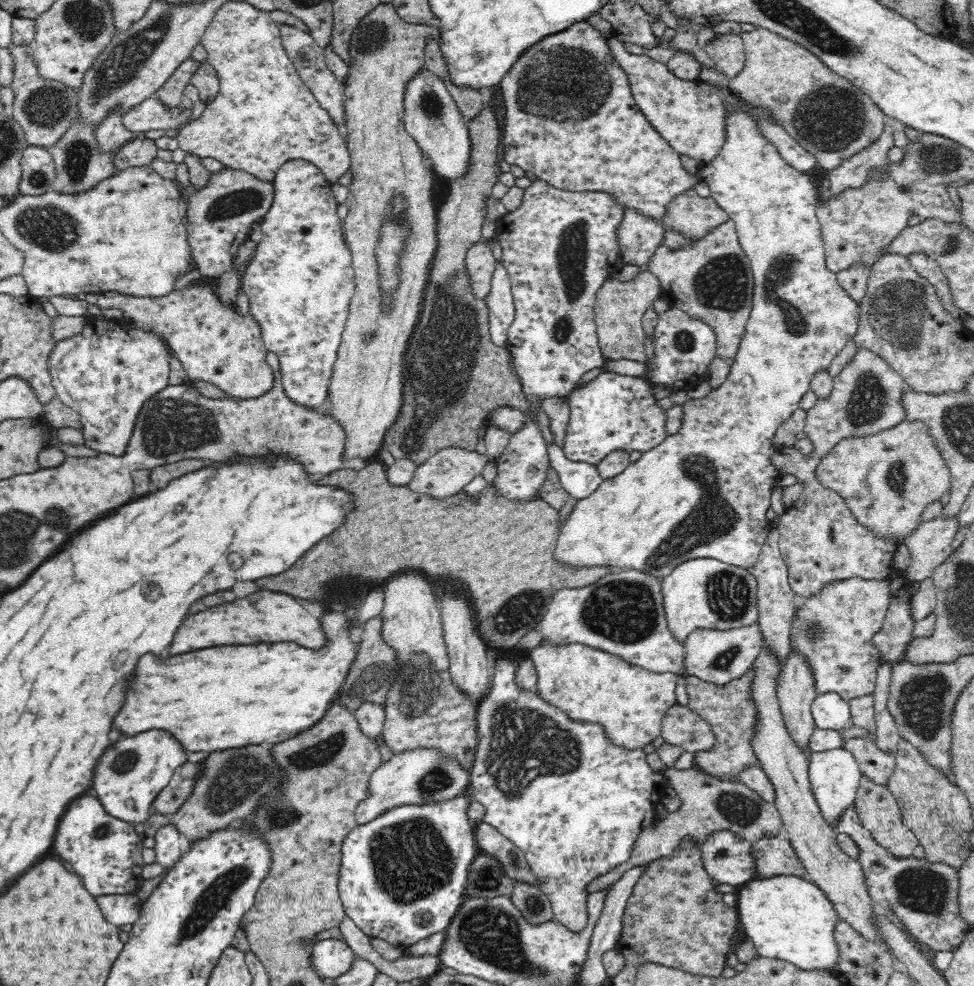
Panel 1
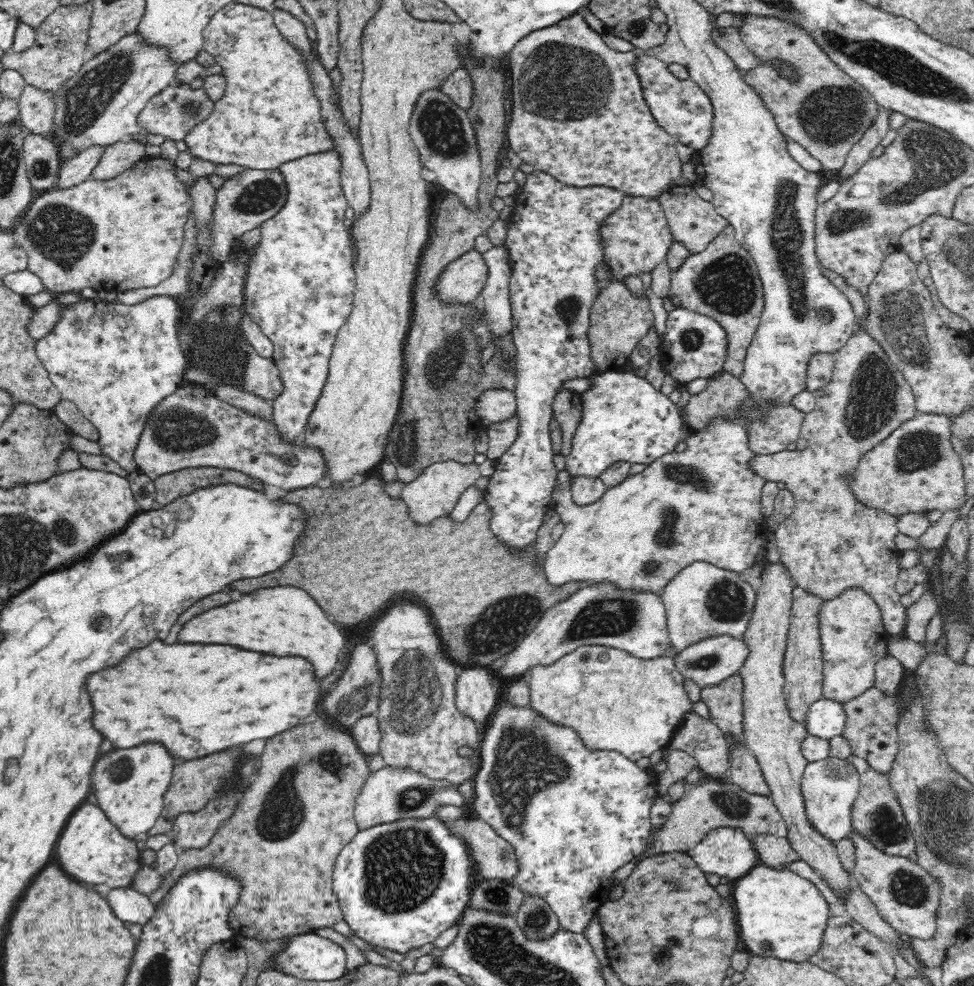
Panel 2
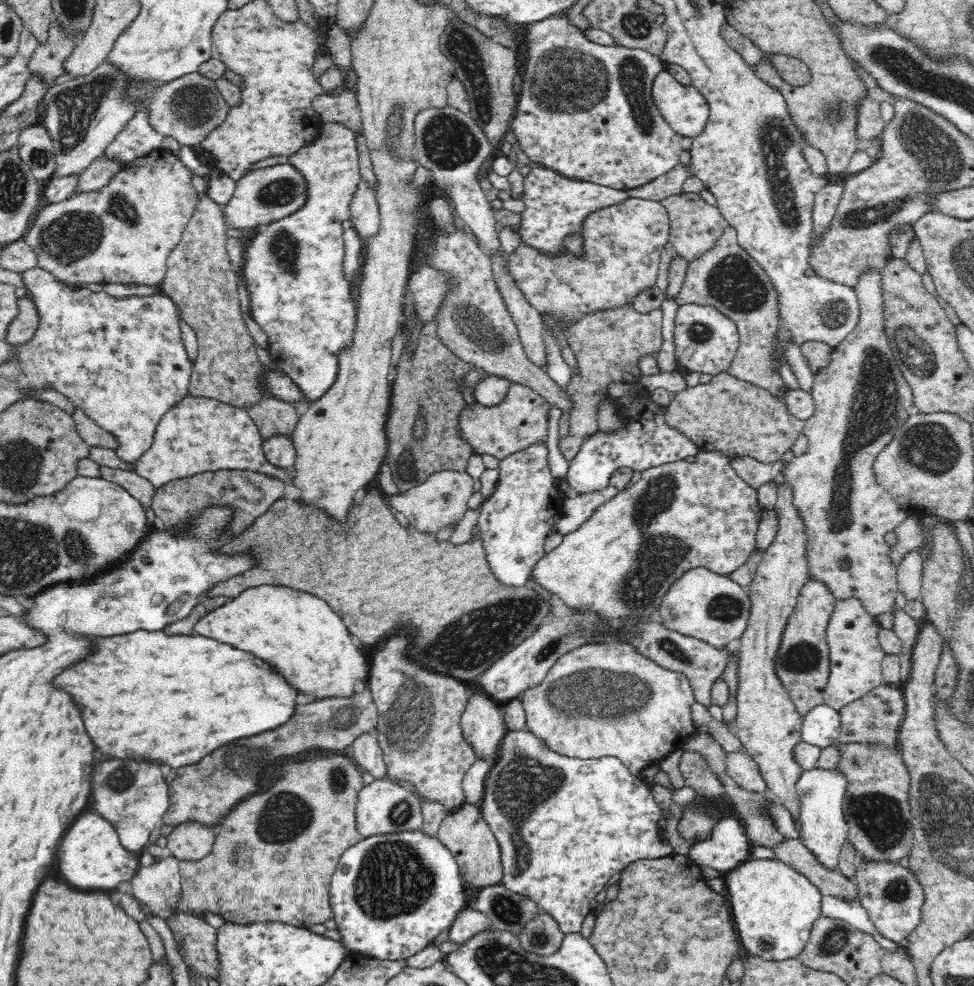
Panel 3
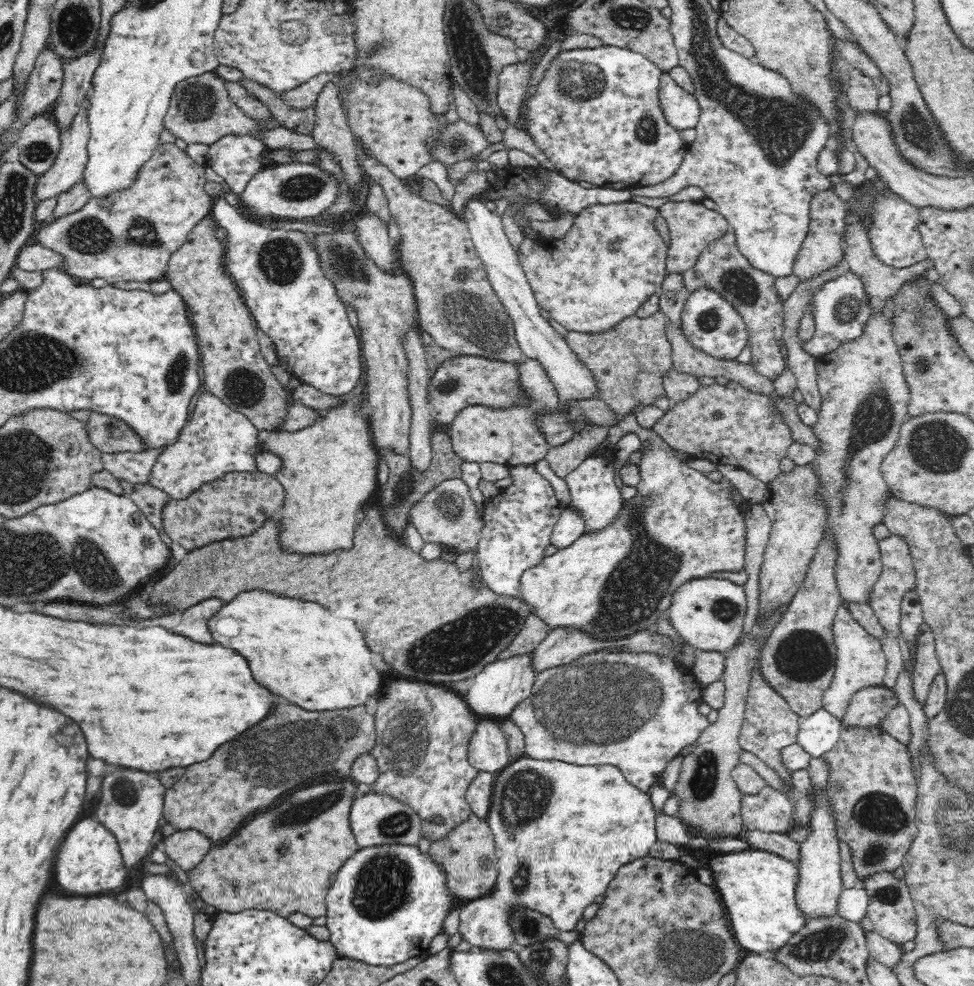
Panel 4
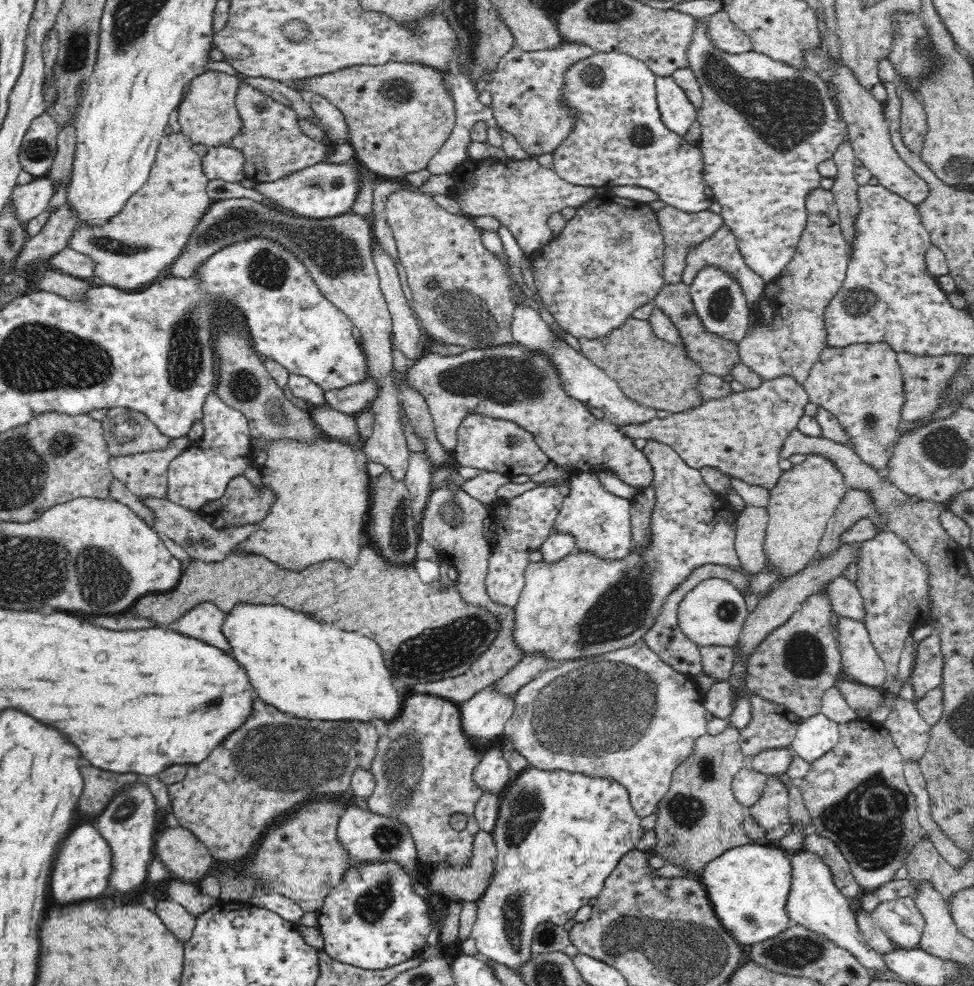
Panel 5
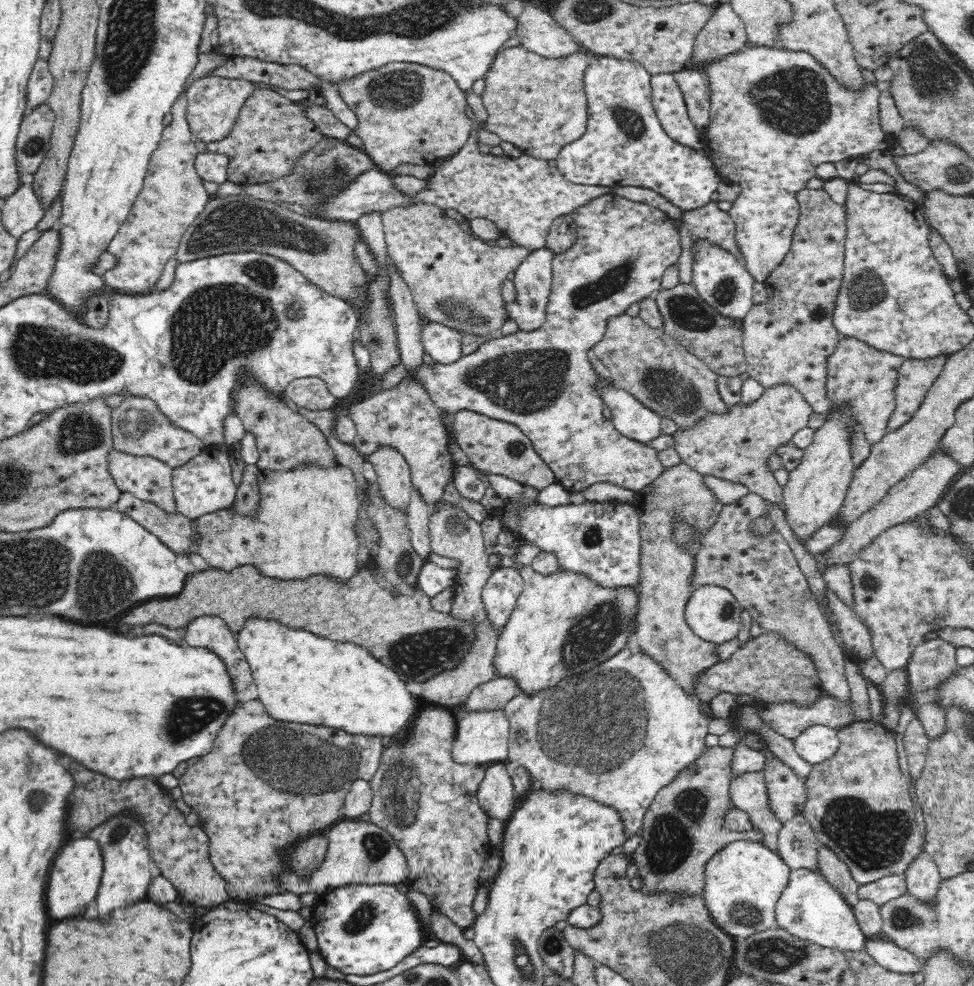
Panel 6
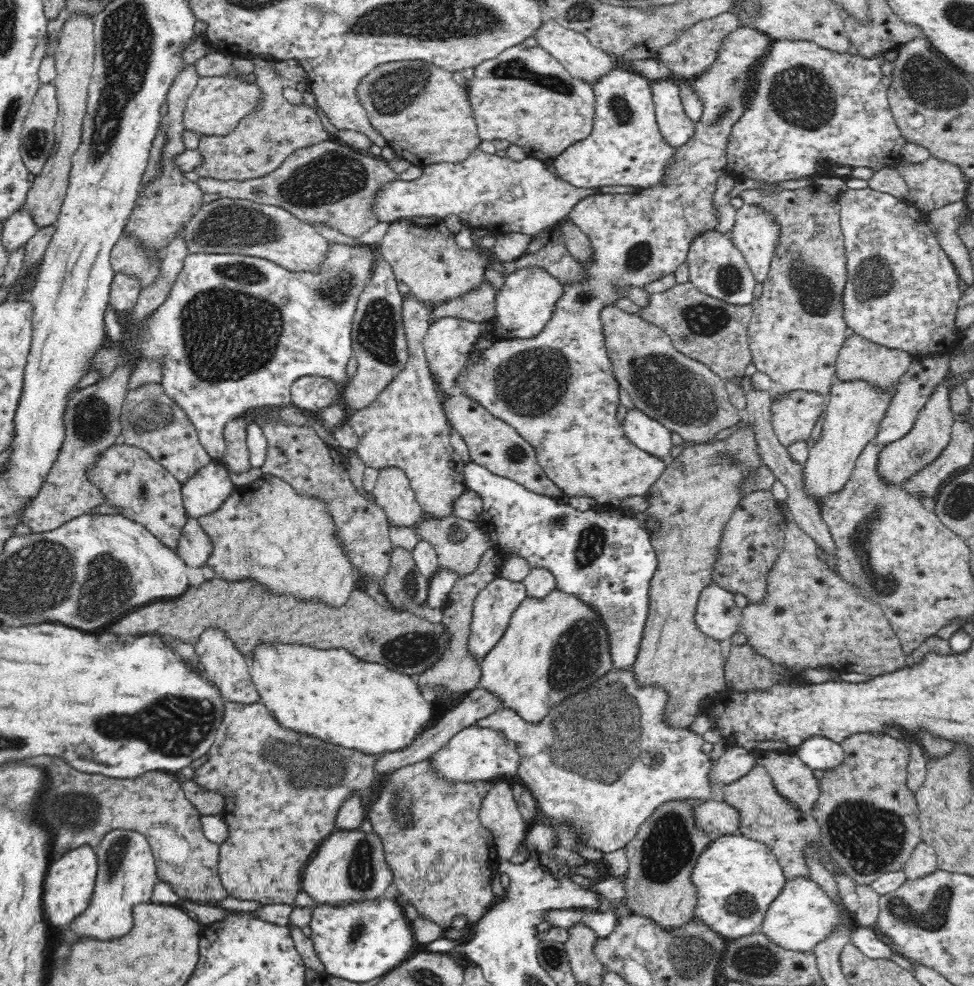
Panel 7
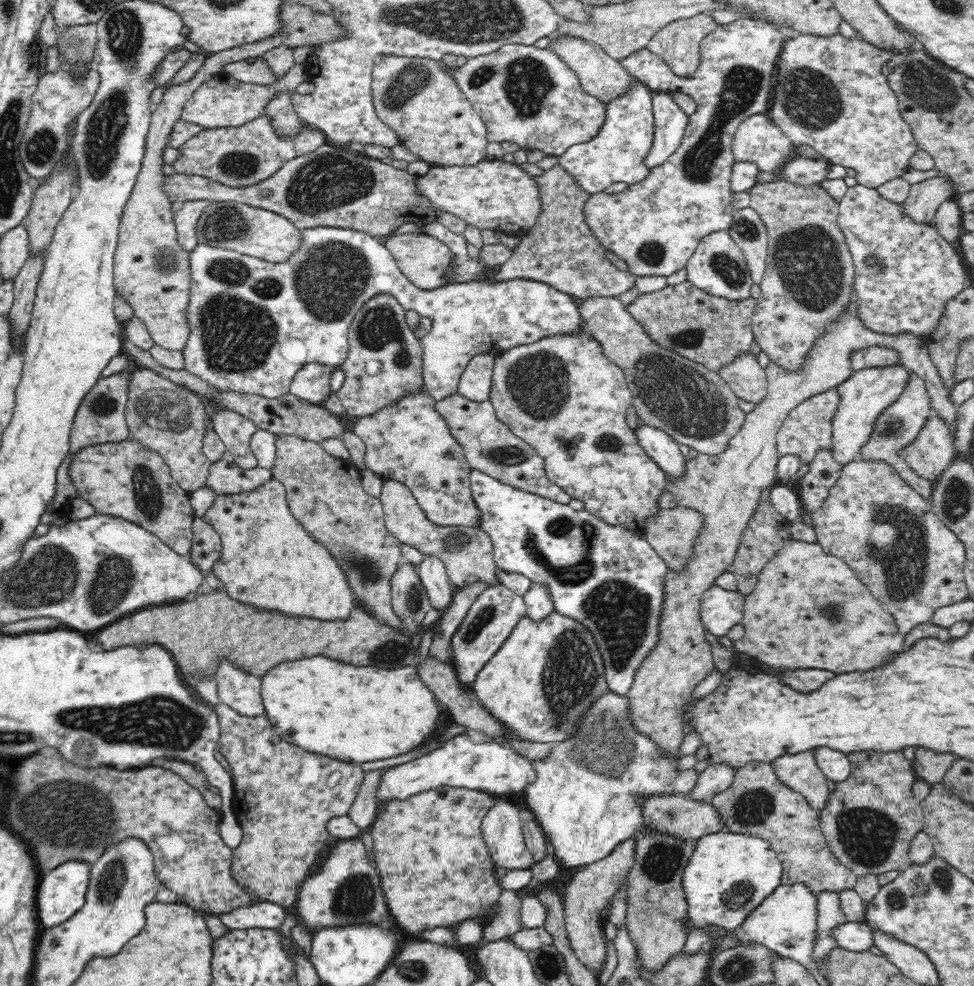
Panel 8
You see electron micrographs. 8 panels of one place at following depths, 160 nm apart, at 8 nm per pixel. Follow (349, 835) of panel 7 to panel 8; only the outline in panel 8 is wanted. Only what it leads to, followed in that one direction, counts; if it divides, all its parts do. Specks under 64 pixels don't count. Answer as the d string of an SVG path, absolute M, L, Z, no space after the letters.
M360 837L338 840L322 868L308 875L296 900L296 916L311 933L321 928L344 928L356 925L385 926L393 921L384 898L375 863L366 857Z

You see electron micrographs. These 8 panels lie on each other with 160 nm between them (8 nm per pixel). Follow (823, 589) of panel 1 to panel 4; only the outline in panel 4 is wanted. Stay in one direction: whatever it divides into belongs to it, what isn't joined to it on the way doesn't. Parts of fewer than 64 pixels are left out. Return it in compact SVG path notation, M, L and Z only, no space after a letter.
M841 602L833 622L833 639L836 647L835 671L830 686L823 694L823 707L840 720L851 698L870 686L883 686L886 657L881 640L871 636L855 619L848 603Z

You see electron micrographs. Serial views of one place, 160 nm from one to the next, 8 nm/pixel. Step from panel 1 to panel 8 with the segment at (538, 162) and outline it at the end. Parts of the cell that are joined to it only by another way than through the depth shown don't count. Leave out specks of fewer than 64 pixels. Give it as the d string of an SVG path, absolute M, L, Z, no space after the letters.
M636 81L630 94L618 97L607 104L606 120L599 130L599 133L590 141L583 144L576 144L559 159L559 164L575 178L577 183L588 193L596 194L606 190L616 182L634 184L648 176L648 167L644 167L644 158L652 147L654 136L654 117L652 112L652 94L644 84Z

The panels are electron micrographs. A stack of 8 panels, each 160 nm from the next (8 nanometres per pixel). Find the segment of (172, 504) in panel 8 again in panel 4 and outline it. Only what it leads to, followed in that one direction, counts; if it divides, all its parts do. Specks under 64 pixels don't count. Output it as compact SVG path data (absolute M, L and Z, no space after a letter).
M159 449L140 452L101 453L103 468L117 479L146 483Z

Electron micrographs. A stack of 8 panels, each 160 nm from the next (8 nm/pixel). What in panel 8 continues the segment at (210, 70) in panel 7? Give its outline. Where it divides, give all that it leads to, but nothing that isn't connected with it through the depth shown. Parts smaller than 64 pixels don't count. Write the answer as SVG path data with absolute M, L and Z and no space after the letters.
M264 56L230 63L224 69L223 73L235 80L260 86L276 86L282 80L276 73L272 73Z

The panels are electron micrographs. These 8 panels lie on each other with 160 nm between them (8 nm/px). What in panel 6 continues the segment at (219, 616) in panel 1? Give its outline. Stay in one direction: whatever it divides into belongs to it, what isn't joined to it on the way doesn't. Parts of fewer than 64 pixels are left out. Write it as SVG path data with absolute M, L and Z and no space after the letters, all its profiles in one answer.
M263 616L246 619L245 626L237 632L237 642L250 665L259 701L277 721L327 726L351 735L386 736L389 740L395 740L412 726L413 717L420 708L421 699L411 693L407 683L402 682L398 674L394 674L383 662L372 658L365 647L326 640L304 630L290 630L276 620L268 620Z

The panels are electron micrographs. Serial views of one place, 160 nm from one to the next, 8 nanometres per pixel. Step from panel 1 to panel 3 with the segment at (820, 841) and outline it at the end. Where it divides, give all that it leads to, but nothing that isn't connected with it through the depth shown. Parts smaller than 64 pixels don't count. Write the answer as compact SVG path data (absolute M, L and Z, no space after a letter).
M784 481L783 484L778 485L777 494L777 506L774 510L778 510L781 514L781 530L776 540L765 549L763 562L747 588L750 594L751 610L746 631L740 638L740 649L736 652L737 716L733 733L740 739L745 751L757 762L759 772L766 781L769 796L788 810L792 815L795 829L800 831L802 830L800 799L796 784L804 771L799 762L796 762L795 748L801 741L803 717L796 710L786 687L779 675L776 674L776 656L778 656L780 644L782 644L782 638L789 622L788 618L791 617L798 602L800 589L809 581L809 578L807 577L808 567L806 567L803 549L805 545L804 525L802 525L796 509L792 507L792 490L789 489L787 482Z

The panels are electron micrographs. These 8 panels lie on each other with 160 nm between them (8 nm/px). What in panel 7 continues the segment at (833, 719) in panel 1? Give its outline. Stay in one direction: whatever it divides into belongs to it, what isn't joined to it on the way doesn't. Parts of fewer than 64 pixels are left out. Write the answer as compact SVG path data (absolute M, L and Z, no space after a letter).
M812 735L805 739L794 752L805 766L819 772L834 770L840 766L845 757L841 744L824 738L823 735Z

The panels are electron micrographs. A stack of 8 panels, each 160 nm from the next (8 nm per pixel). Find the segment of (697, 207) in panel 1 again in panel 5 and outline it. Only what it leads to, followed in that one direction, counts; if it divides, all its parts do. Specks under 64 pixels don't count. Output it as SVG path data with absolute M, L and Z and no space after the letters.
M670 205L657 210L656 215L665 242L664 280L666 284L680 283L682 282L681 278L686 264L684 258L686 258L688 246L700 244L700 241L708 238L712 232L718 230L718 226L723 222L722 215L712 212L710 209L697 213L682 212L682 210Z

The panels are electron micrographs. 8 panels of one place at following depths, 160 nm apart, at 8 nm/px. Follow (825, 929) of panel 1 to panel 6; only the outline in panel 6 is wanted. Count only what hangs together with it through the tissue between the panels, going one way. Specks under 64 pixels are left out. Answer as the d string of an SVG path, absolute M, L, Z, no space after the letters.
M738 840L712 856L704 870L704 897L712 920L732 937L748 938L776 927L776 904L786 888L791 869L782 857L751 840Z

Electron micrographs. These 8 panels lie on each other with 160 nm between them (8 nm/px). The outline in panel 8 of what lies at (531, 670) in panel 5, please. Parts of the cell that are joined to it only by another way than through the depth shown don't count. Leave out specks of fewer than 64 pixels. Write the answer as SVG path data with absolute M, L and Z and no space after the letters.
M384 770L367 772L365 774L360 790L357 792L357 797L352 803L347 815L350 820L356 824L360 832L369 832L371 824L376 820L377 812L380 808L376 805L376 786L380 782L380 774Z

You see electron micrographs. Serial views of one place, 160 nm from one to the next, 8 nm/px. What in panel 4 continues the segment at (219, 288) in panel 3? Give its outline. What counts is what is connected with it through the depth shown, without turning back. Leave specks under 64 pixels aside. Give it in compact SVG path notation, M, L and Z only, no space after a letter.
M212 210L208 211L190 230L186 242L171 254L164 276L184 303L197 340L197 351L202 356L199 362L206 372L202 386L196 388L190 399L187 414L192 412L202 393L210 393L251 419L259 431L275 430L290 399L260 351L255 320L224 262L227 245L219 238L218 226Z

